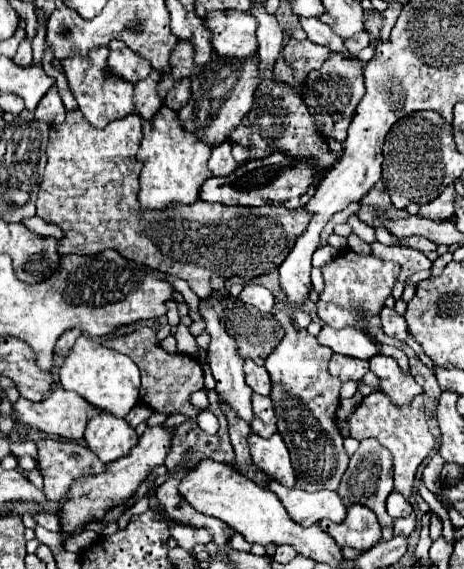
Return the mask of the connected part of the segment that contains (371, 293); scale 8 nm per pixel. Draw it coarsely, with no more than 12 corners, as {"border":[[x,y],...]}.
{"border":[[344,251],[322,267],[318,317],[368,325],[400,265]]}

